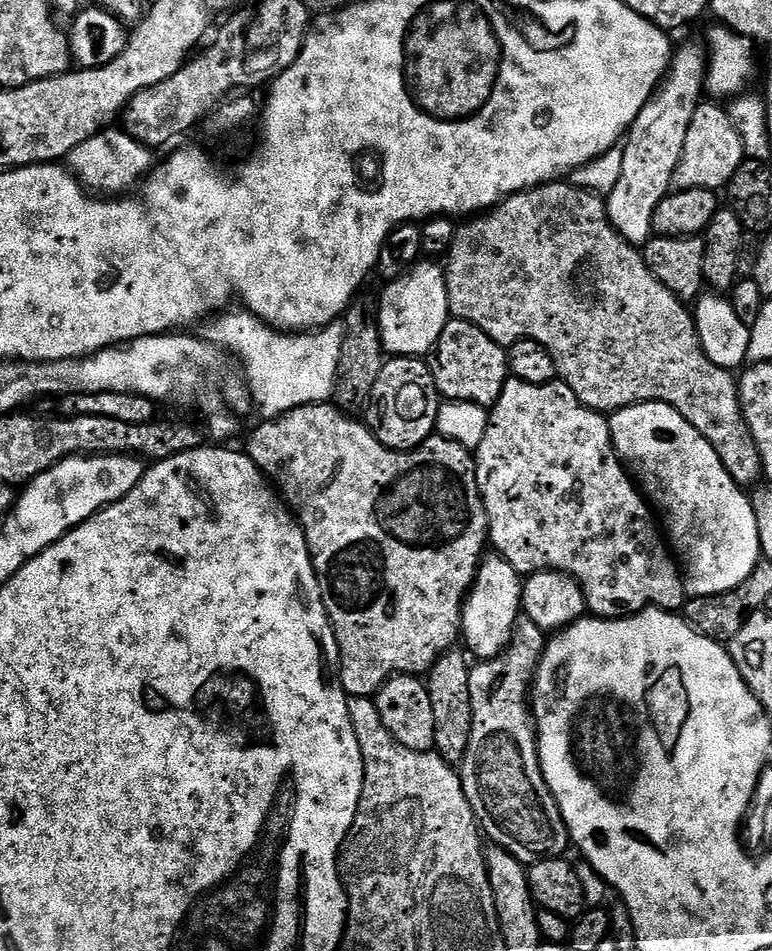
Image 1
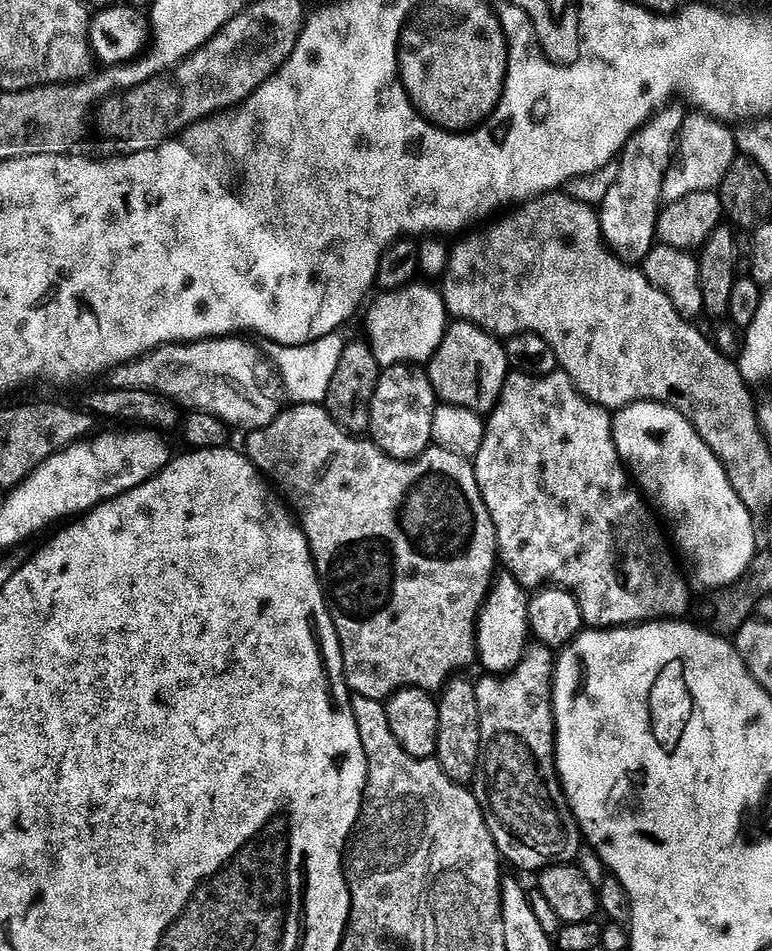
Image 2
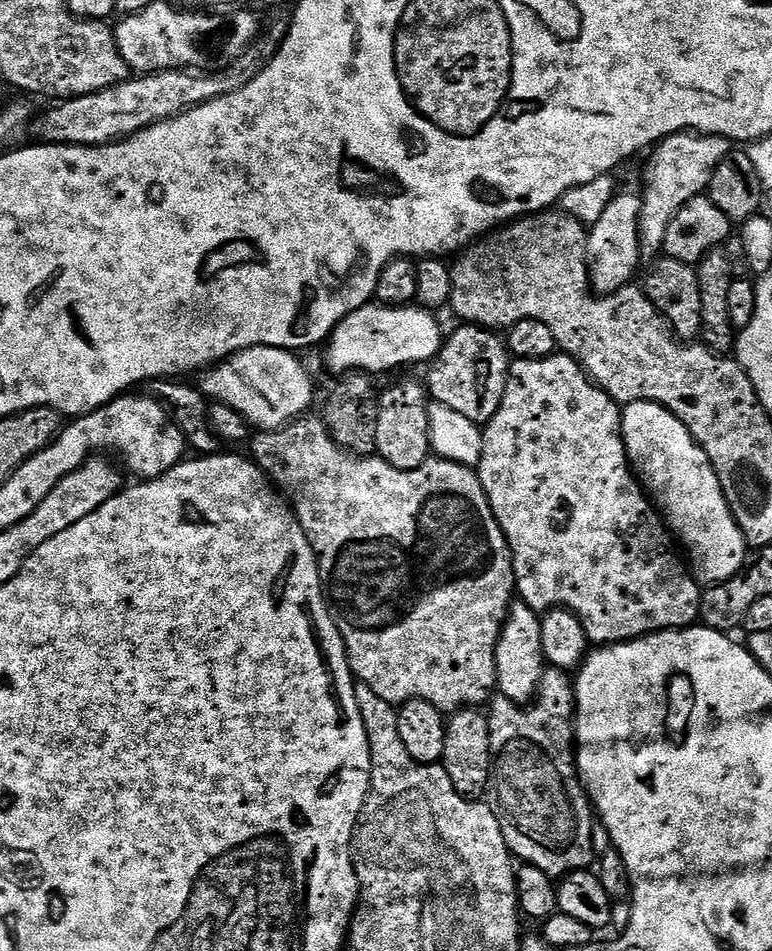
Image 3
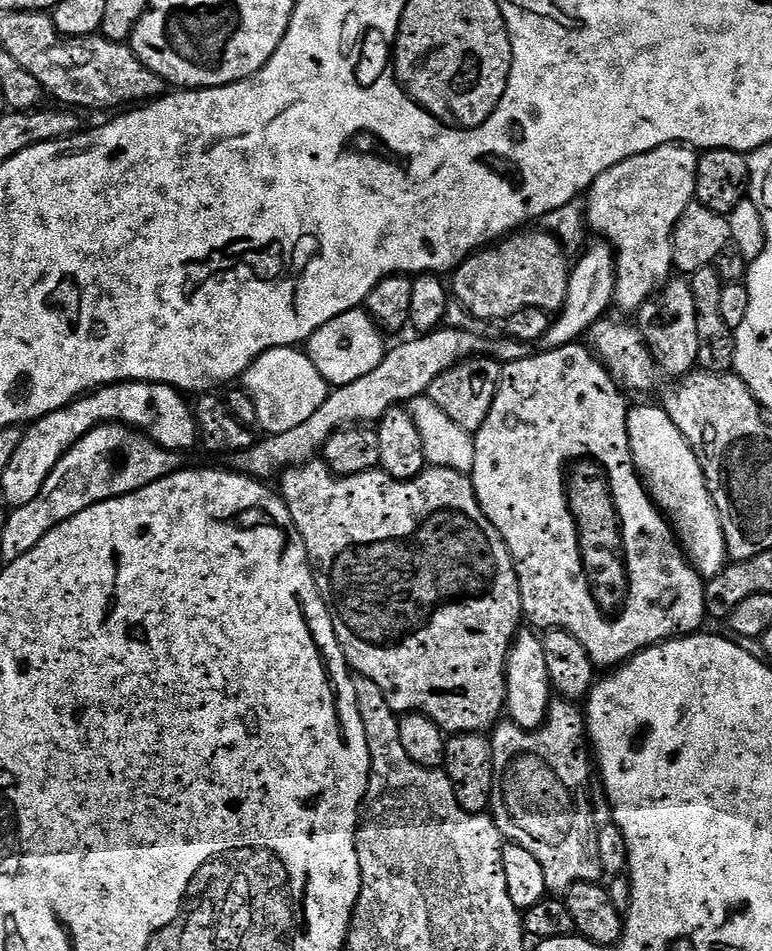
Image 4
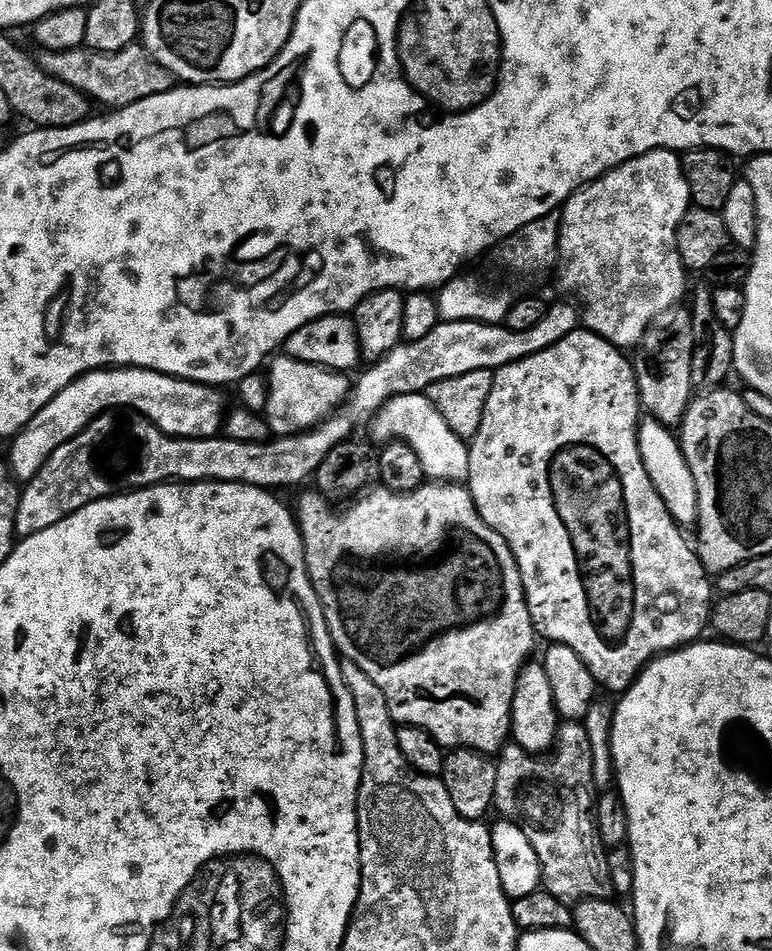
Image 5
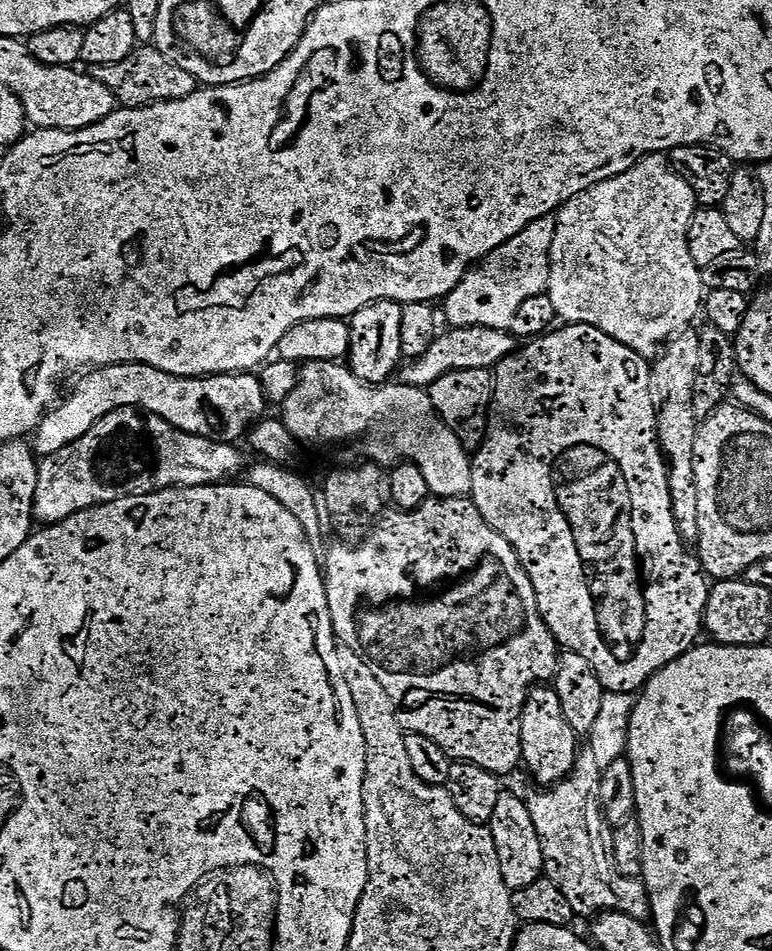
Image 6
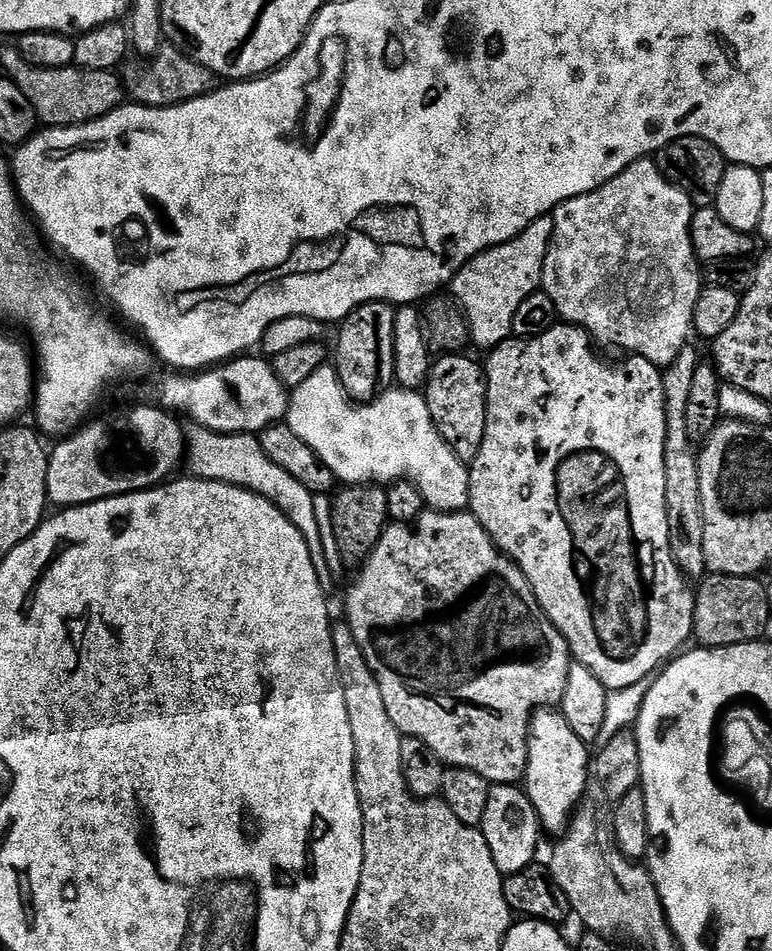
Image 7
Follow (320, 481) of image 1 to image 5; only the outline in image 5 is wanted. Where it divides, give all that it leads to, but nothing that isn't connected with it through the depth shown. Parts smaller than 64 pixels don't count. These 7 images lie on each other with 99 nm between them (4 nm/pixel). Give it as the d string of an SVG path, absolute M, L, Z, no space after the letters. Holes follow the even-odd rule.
M425 482L417 492L392 492L389 488L380 486L361 495L355 502L341 507L344 508L341 512L323 492L311 491L301 498L300 505L295 505L294 515L304 539L308 573L320 599L337 653L345 660L358 662L358 666L362 666L362 670L366 670L366 674L370 674L370 678L378 682L378 690L386 694L390 714L397 725L426 730L445 750L469 748L491 757L503 752L512 734L512 707L518 678L525 664L533 659L532 651L536 648L538 637L530 618L520 568L516 565L514 554L503 538L490 530L490 526L486 526L467 487L464 484Z

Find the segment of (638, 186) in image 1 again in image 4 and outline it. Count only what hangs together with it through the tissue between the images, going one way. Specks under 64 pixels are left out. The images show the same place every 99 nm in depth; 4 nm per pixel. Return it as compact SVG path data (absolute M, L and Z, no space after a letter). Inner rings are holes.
M607 242L589 243L587 247L579 253L580 261L571 265L568 282L569 287L566 290L566 298L559 312L555 313L552 325L546 330L546 334L538 342L541 349L561 348L567 344L577 343L585 334L589 332L598 323L609 315L608 307L613 307L616 299L616 254L612 251L612 245Z

